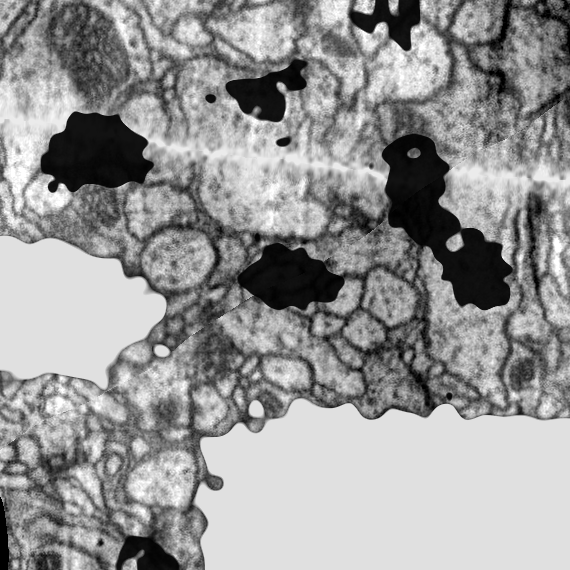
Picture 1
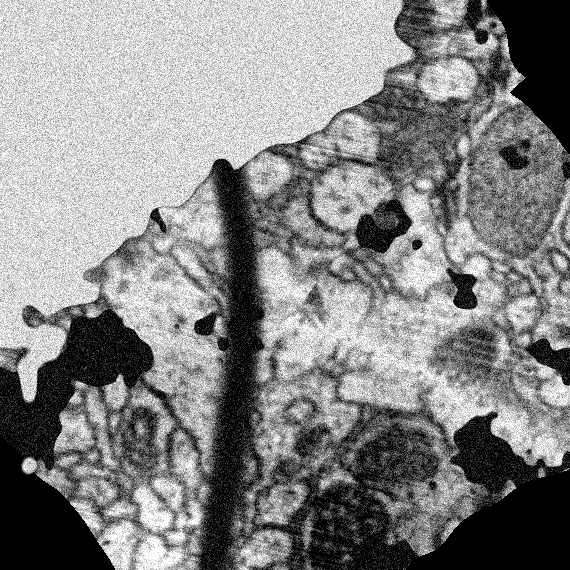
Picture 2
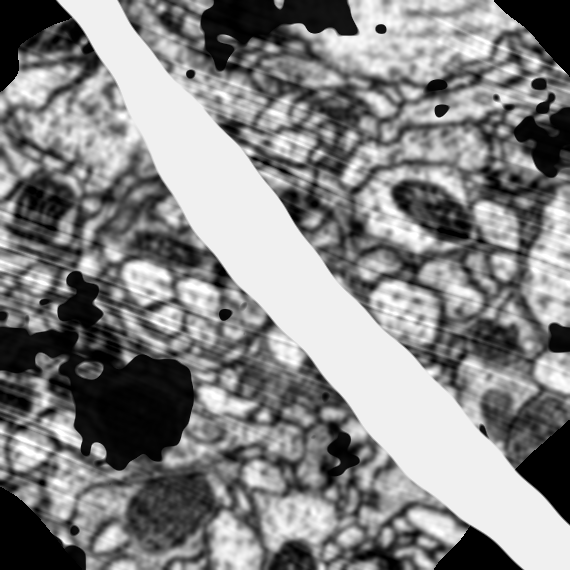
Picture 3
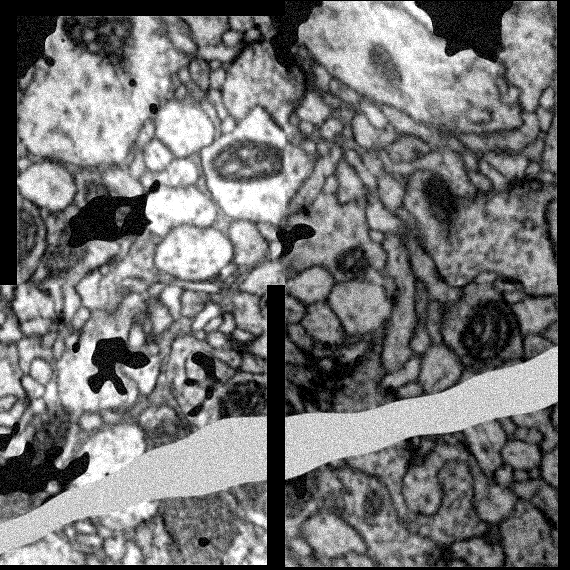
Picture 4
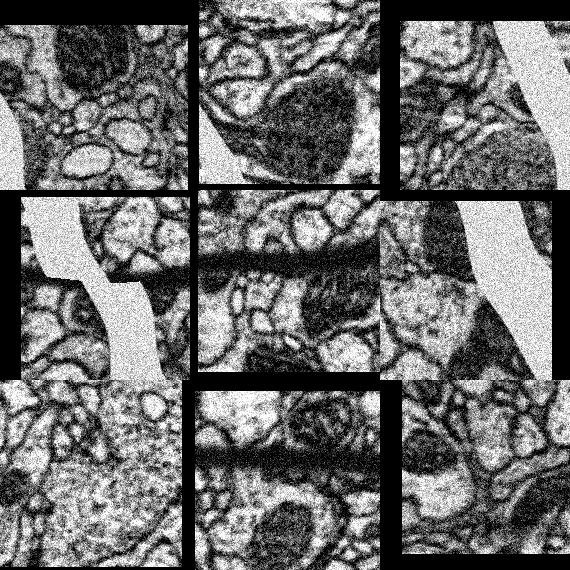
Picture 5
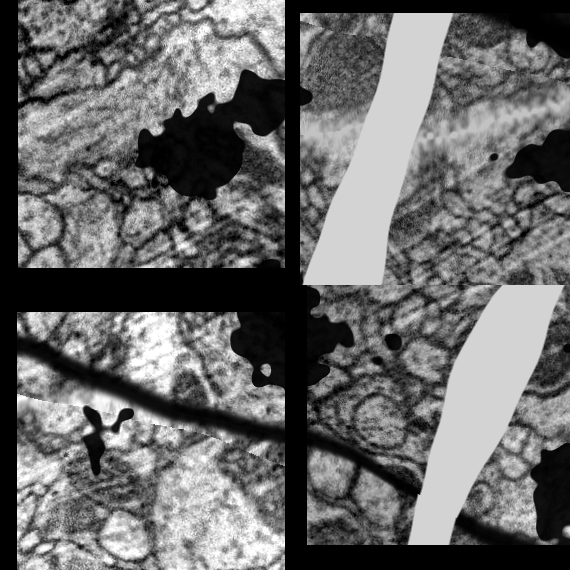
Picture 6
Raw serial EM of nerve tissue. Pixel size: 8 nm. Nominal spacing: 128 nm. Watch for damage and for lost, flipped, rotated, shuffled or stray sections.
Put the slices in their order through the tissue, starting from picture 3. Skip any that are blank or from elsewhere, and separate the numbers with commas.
3, 4, 6, 1, 2, 5

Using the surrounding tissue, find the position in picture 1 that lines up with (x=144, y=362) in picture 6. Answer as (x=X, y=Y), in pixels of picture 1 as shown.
(x=270, y=210)

